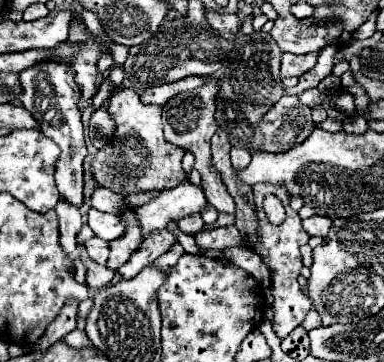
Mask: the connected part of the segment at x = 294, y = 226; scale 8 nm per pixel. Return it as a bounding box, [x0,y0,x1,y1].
[253,183,311,339]

